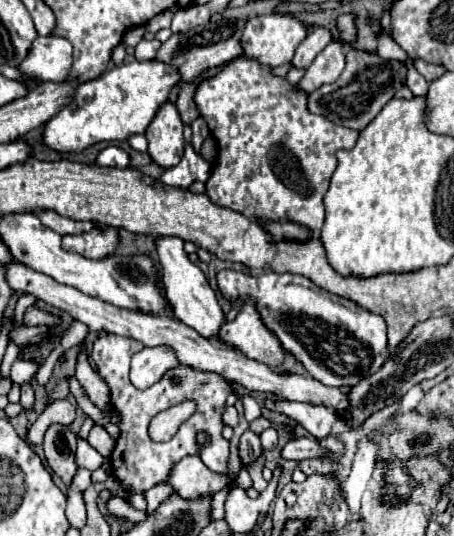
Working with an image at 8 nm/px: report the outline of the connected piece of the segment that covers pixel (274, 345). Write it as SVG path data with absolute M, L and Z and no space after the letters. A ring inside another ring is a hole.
M245 303L239 309L237 319L231 323L225 323L219 329L219 339L225 345L241 351L249 359L255 359L269 367L283 365L281 343L261 323L261 317L253 303Z

